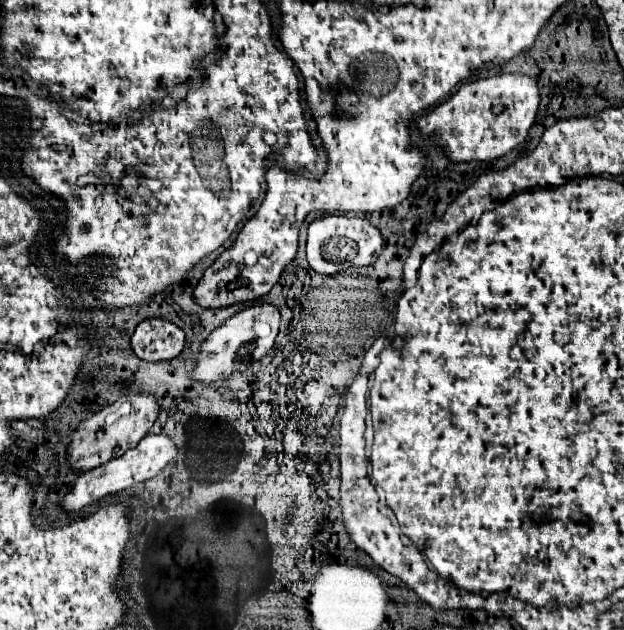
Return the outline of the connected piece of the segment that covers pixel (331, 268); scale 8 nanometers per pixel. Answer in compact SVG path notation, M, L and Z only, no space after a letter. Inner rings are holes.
M324 216L308 226L306 258L314 272L318 274L338 274L344 266L368 266L377 260L382 250L380 231L366 218L348 216Z

